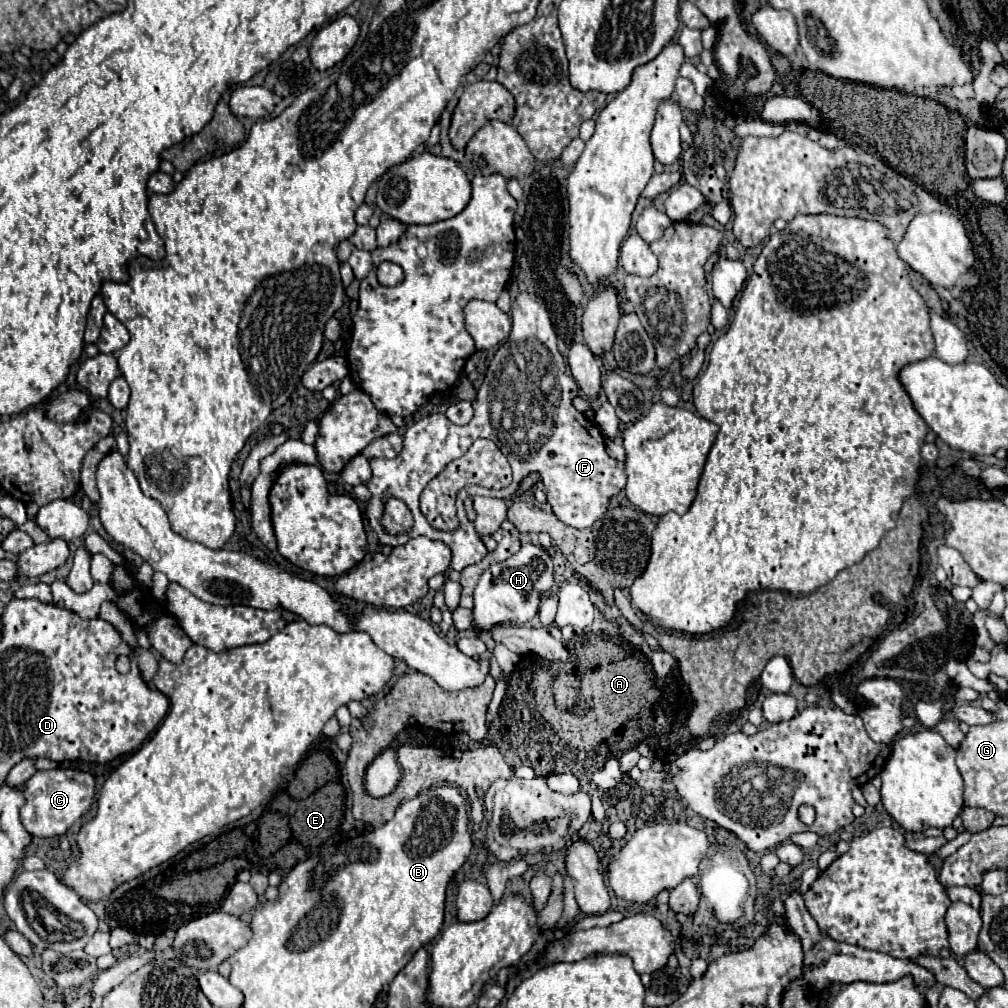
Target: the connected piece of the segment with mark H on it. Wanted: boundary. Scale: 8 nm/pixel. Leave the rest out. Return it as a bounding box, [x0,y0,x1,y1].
[474,544,554,630]

